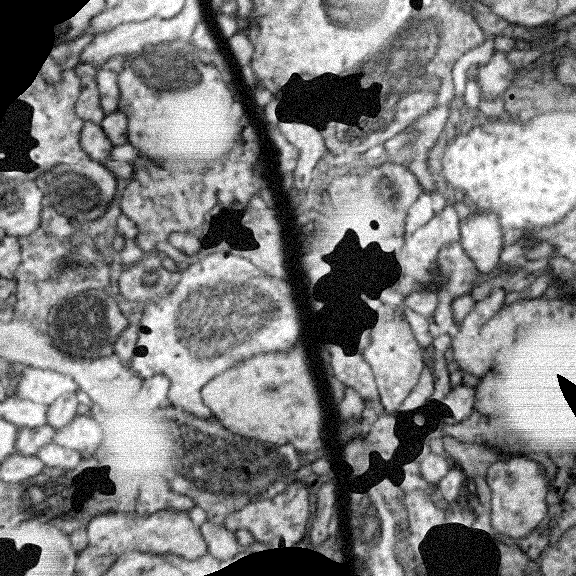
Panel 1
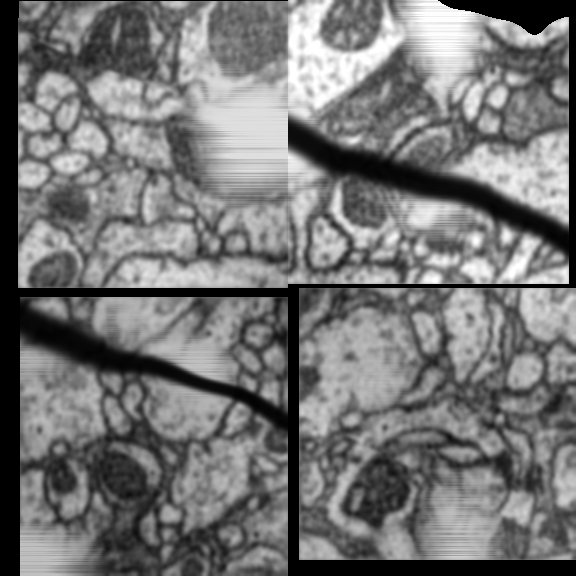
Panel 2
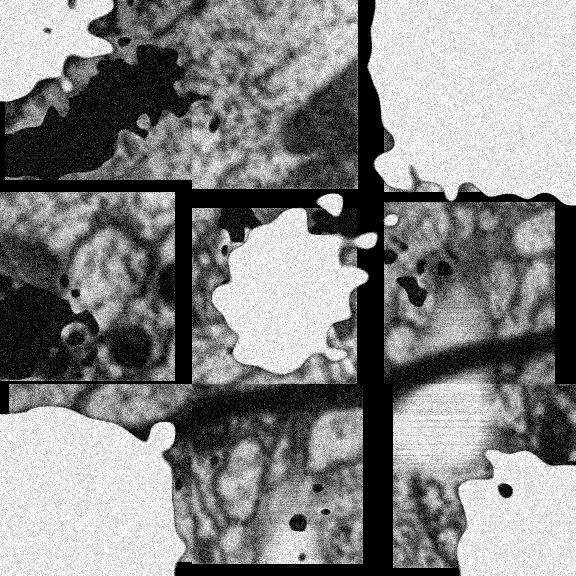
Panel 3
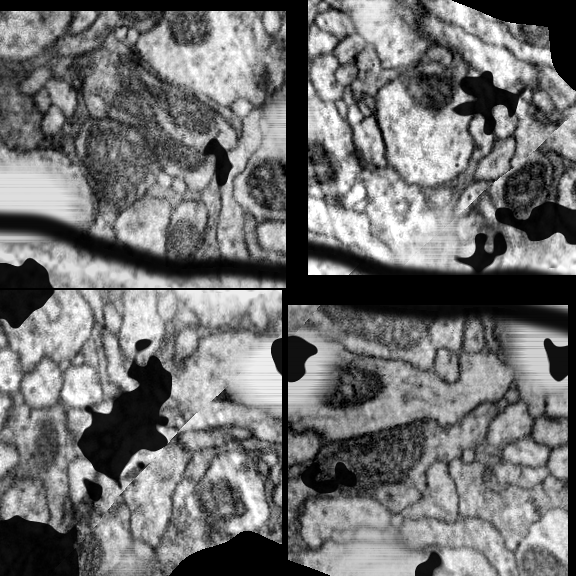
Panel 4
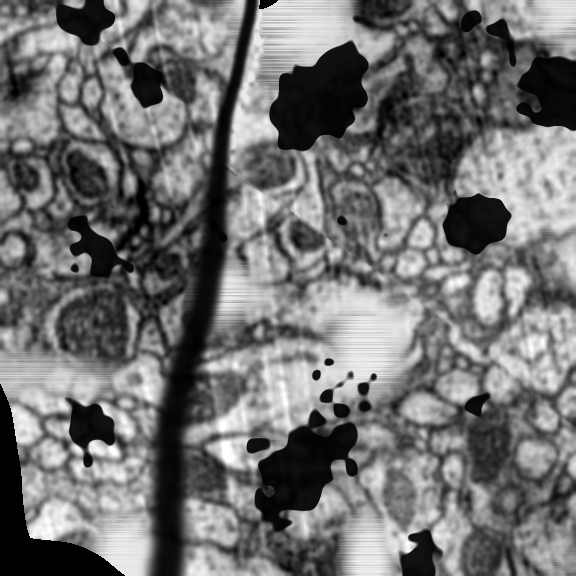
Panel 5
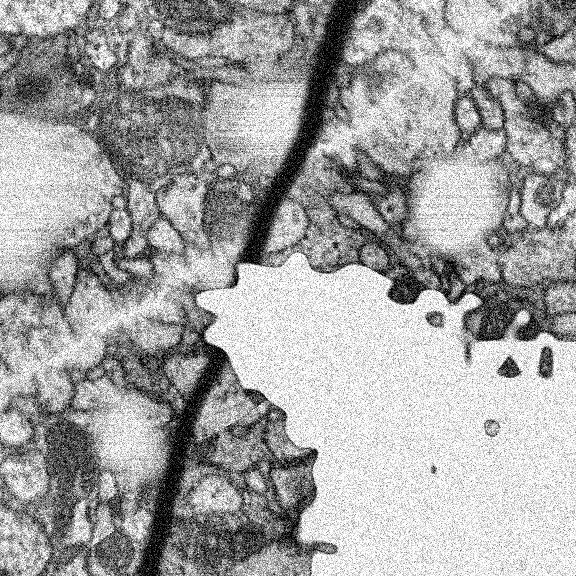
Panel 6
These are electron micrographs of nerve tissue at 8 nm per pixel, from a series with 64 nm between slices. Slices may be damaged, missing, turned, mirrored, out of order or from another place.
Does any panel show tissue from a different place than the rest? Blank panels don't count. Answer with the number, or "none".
3

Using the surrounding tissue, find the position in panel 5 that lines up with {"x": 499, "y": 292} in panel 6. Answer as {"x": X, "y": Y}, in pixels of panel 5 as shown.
{"x": 105, "y": 291}

